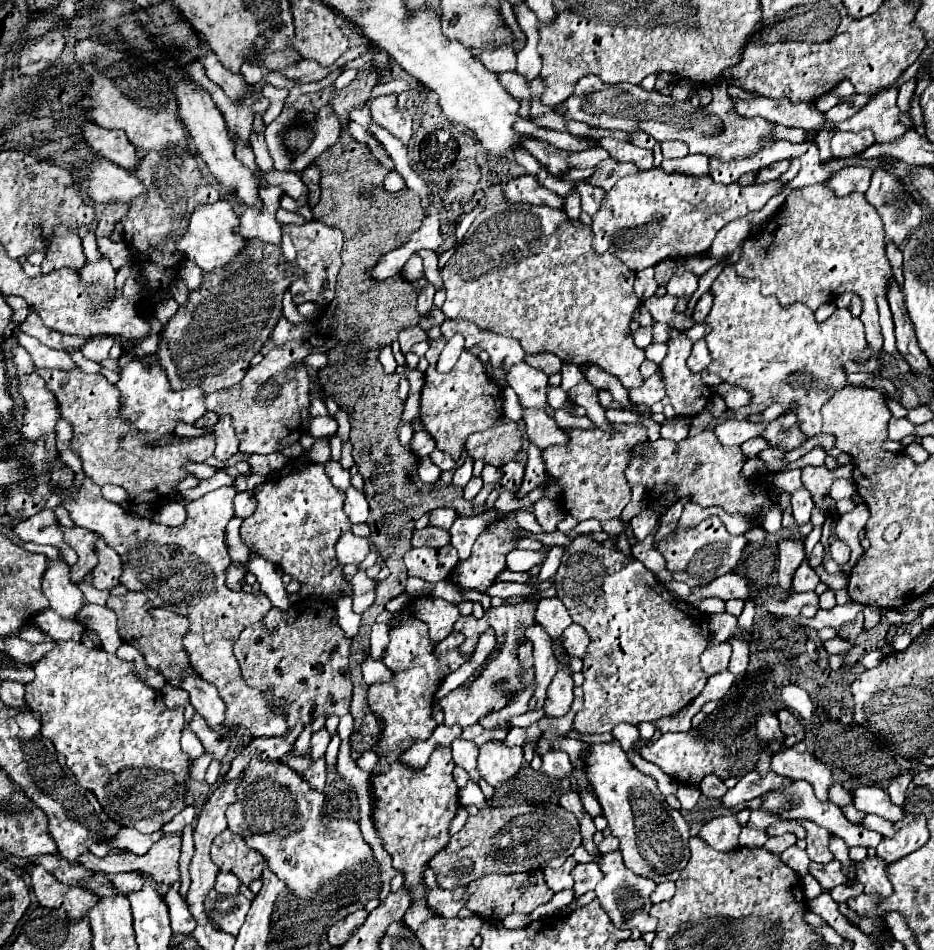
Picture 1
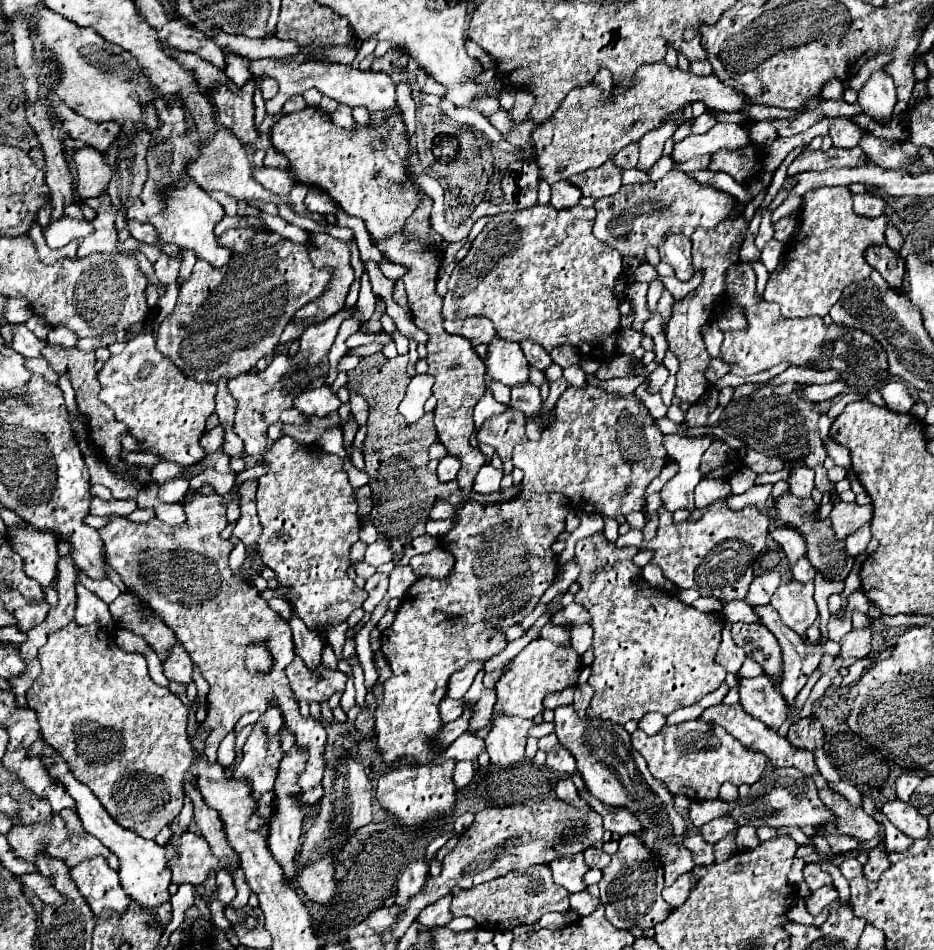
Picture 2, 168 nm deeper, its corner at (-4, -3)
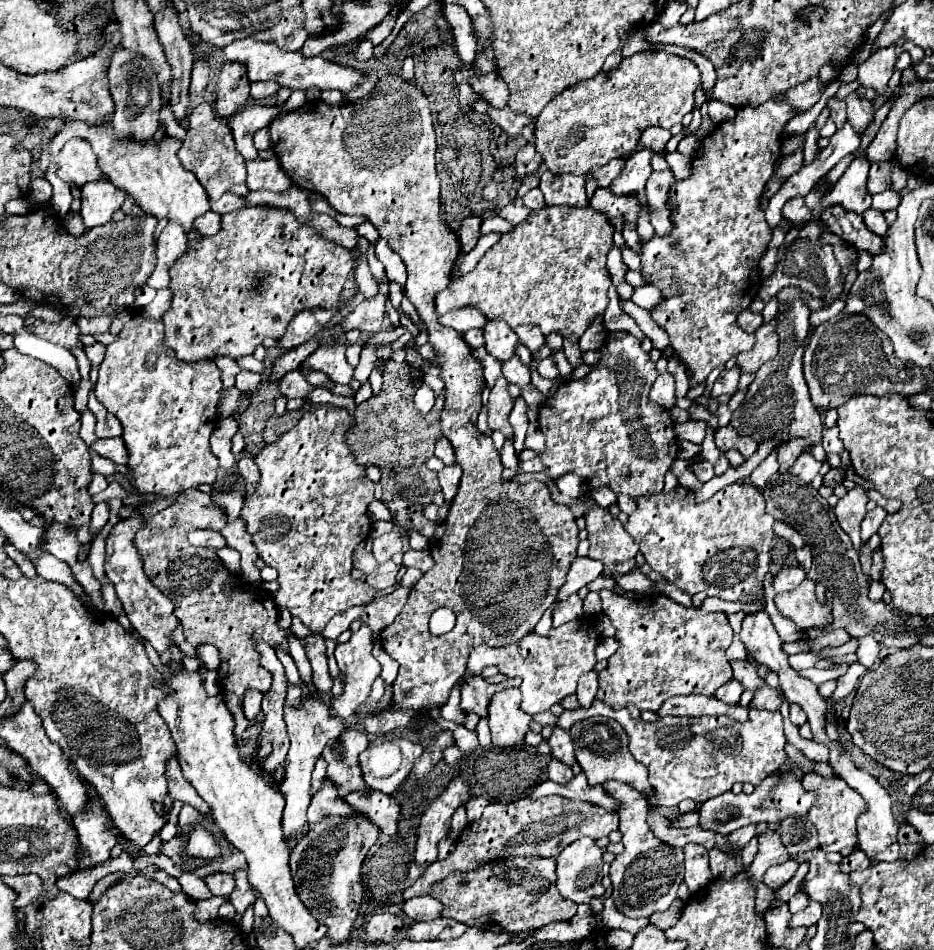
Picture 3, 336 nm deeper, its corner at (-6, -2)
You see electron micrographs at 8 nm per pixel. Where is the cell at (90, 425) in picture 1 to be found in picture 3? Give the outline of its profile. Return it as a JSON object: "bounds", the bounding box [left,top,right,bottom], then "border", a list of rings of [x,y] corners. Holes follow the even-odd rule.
{"bounds":[34,316,82,348],"border":[[[64,316],[60,322],[52,322],[52,324],[46,324],[42,322],[40,326],[34,328],[34,334],[38,334],[40,338],[48,340],[48,342],[54,342],[54,344],[60,344],[64,348],[72,348],[72,346],[82,346],[80,340],[78,340],[78,326],[74,322],[72,316]]]}

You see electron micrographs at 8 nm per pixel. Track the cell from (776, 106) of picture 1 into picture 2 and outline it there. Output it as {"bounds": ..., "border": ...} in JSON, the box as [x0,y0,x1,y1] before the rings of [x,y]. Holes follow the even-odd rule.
{"bounds":[532,61,752,183],"border":[[[664,61],[638,67],[636,79],[638,81],[634,87],[620,89],[618,95],[608,99],[602,99],[602,89],[594,87],[592,83],[586,87],[574,87],[552,119],[534,129],[532,143],[544,181],[558,183],[586,169],[600,167],[608,161],[608,155],[620,151],[632,141],[638,141],[650,129],[660,127],[666,113],[678,111],[686,107],[686,103],[702,101],[708,109],[720,109],[728,113],[742,111],[752,105],[746,95],[726,87],[714,75],[698,77],[694,73],[684,73],[678,67],[672,69]]]}

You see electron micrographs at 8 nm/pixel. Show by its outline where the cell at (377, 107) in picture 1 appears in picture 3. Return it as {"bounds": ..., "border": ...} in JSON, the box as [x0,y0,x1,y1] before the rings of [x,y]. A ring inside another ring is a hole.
{"bounds":[224,38,362,92],"border":[[[244,38],[244,40],[234,40],[224,48],[226,60],[228,62],[240,62],[246,66],[248,78],[254,80],[274,80],[280,86],[286,86],[290,90],[308,90],[308,88],[320,88],[320,90],[340,90],[348,92],[356,88],[362,82],[362,74],[356,72],[354,68],[344,68],[332,62],[326,62],[322,56],[306,58],[300,52],[286,52],[280,50],[272,42],[260,42],[254,38]]]}

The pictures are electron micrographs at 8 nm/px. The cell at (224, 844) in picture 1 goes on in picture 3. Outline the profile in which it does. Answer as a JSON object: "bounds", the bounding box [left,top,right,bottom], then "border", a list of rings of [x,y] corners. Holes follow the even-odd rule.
{"bounds":[166,758,210,814],"border":[[[176,758],[168,760],[166,764],[166,778],[168,778],[168,794],[176,800],[182,800],[184,804],[190,804],[194,806],[198,812],[202,814],[210,814],[208,810],[208,804],[196,794],[194,786],[186,782],[186,778],[182,776],[182,770],[180,770],[180,764],[176,762]]]}

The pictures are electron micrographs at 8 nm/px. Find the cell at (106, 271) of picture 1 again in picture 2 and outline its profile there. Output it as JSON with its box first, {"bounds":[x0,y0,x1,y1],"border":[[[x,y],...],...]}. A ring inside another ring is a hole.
{"bounds":[76,195,116,259],"border":[[[102,195],[100,197],[102,205],[98,209],[98,217],[94,219],[94,233],[88,235],[80,247],[78,247],[78,253],[76,253],[76,259],[84,259],[92,253],[104,253],[104,255],[110,255],[110,253],[116,253],[116,229],[114,229],[114,219],[116,219],[116,207],[110,203],[108,195]]]}

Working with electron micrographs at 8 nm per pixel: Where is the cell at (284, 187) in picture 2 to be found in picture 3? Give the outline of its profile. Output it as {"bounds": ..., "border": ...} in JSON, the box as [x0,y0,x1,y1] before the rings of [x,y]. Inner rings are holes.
{"bounds":[228,104,280,160],"border":[[[248,104],[228,118],[228,126],[232,130],[236,148],[246,160],[258,158],[258,150],[252,144],[252,136],[256,134],[256,130],[266,128],[272,122],[272,118],[276,118],[278,112],[280,112],[278,106]]]}

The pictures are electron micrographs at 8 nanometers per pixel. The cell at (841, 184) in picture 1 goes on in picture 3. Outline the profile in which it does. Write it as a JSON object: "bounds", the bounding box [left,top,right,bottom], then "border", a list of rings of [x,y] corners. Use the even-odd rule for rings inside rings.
{"bounds":[864,210,888,236],"border":[[[866,210],[864,212],[864,222],[866,222],[866,226],[874,232],[874,234],[878,234],[878,236],[884,236],[886,234],[886,230],[888,230],[888,224],[886,224],[886,220],[884,220],[884,214],[882,212],[878,212],[878,210]]]}

